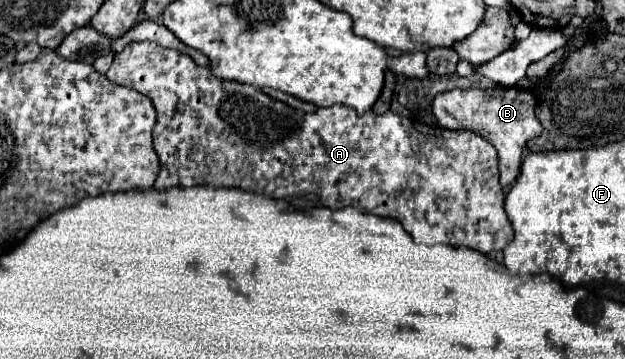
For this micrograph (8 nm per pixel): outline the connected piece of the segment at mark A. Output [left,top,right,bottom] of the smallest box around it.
[106,41,514,255]

